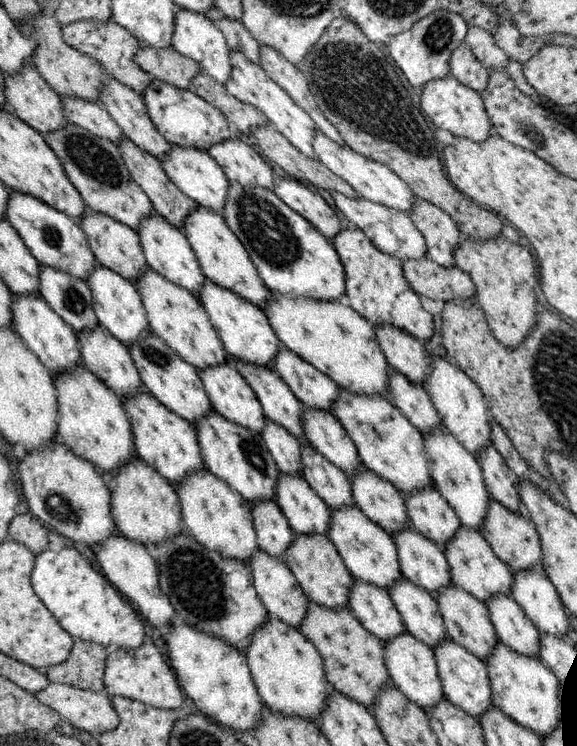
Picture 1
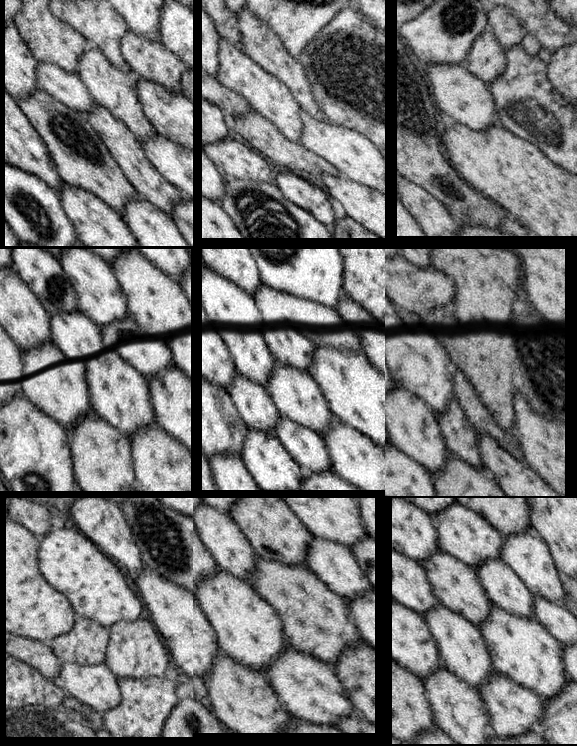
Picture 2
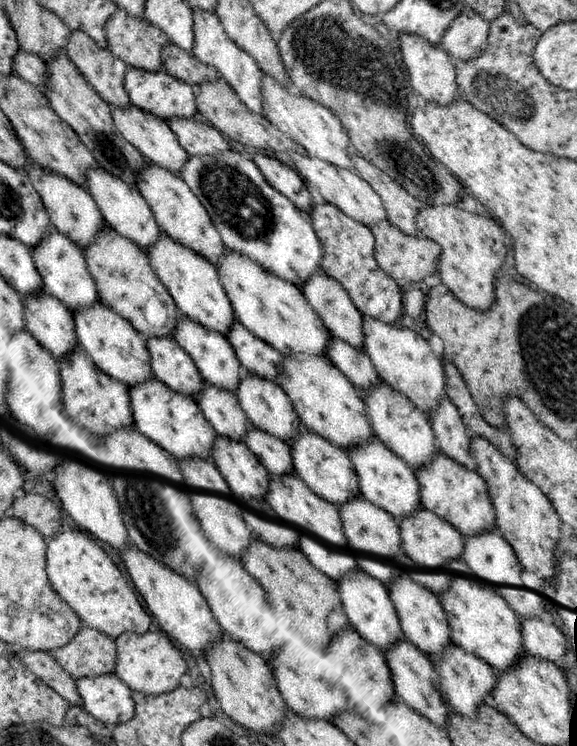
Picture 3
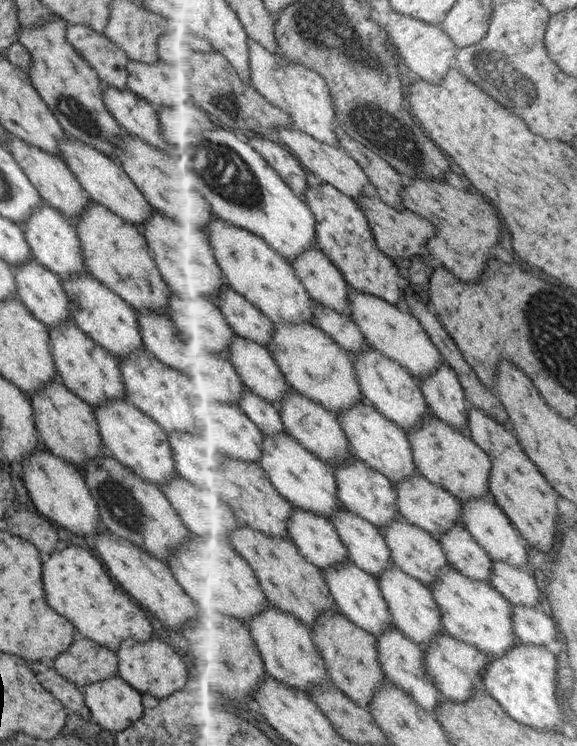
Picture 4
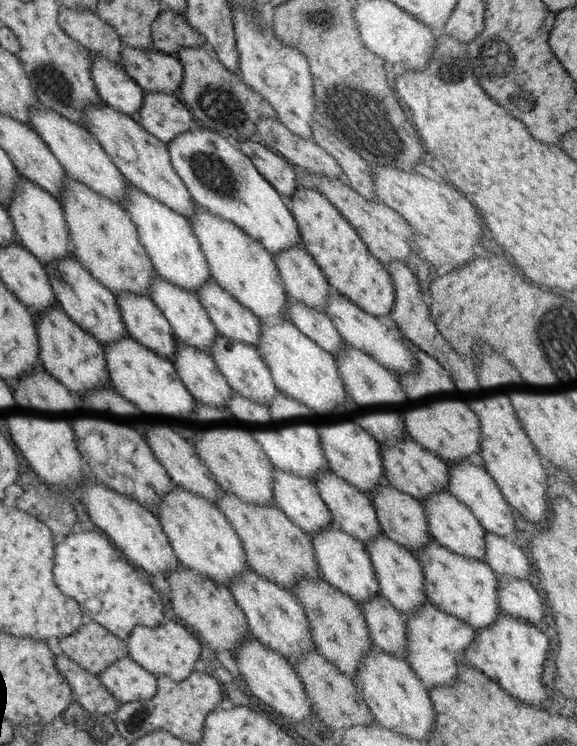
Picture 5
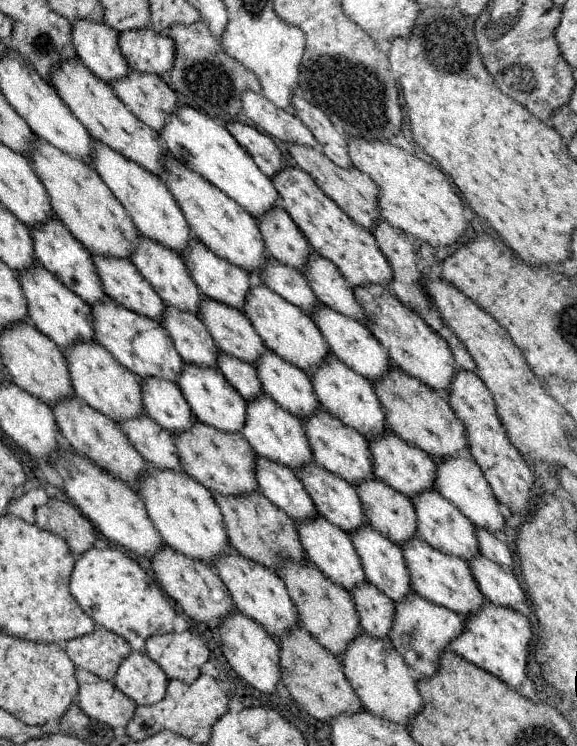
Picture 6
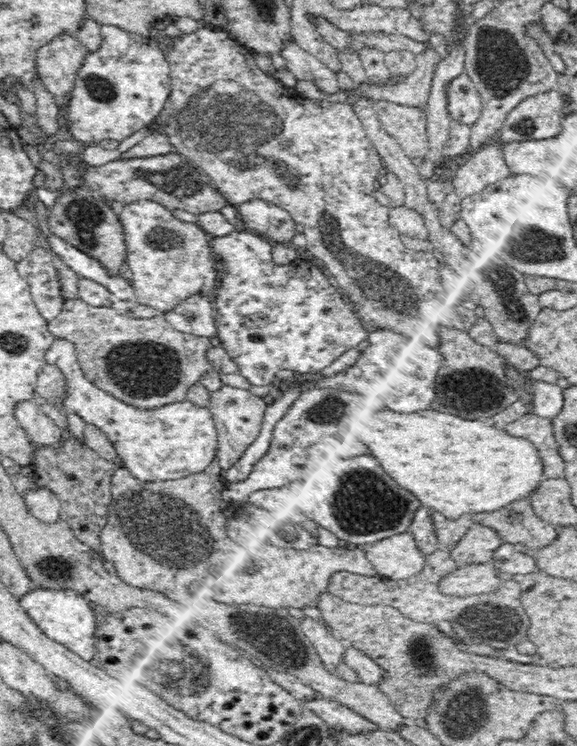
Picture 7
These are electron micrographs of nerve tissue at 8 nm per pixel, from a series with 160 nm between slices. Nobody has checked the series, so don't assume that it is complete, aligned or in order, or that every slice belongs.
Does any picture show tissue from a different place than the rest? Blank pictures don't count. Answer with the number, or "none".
7

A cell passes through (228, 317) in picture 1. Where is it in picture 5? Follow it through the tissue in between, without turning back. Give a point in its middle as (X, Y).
(165, 236)

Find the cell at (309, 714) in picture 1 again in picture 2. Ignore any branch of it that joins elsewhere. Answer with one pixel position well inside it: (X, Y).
(248, 630)

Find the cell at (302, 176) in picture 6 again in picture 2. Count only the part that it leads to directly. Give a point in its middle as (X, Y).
(369, 272)

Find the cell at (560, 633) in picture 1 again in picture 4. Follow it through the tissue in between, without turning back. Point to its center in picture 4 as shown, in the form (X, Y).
(489, 527)

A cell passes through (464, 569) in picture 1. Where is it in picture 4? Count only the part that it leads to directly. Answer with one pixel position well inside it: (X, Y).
(420, 503)

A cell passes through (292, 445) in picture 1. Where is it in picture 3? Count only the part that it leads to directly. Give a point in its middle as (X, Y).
(219, 406)

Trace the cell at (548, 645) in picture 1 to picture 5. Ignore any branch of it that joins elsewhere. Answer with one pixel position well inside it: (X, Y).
(503, 556)

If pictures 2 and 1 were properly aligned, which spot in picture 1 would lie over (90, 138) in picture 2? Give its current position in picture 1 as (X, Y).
(91, 142)

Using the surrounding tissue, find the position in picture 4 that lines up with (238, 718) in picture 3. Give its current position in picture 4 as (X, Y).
(231, 711)

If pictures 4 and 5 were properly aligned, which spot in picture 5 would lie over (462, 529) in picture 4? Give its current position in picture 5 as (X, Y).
(462, 521)

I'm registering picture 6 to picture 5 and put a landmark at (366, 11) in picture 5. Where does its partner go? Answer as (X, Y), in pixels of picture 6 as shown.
(366, 7)

